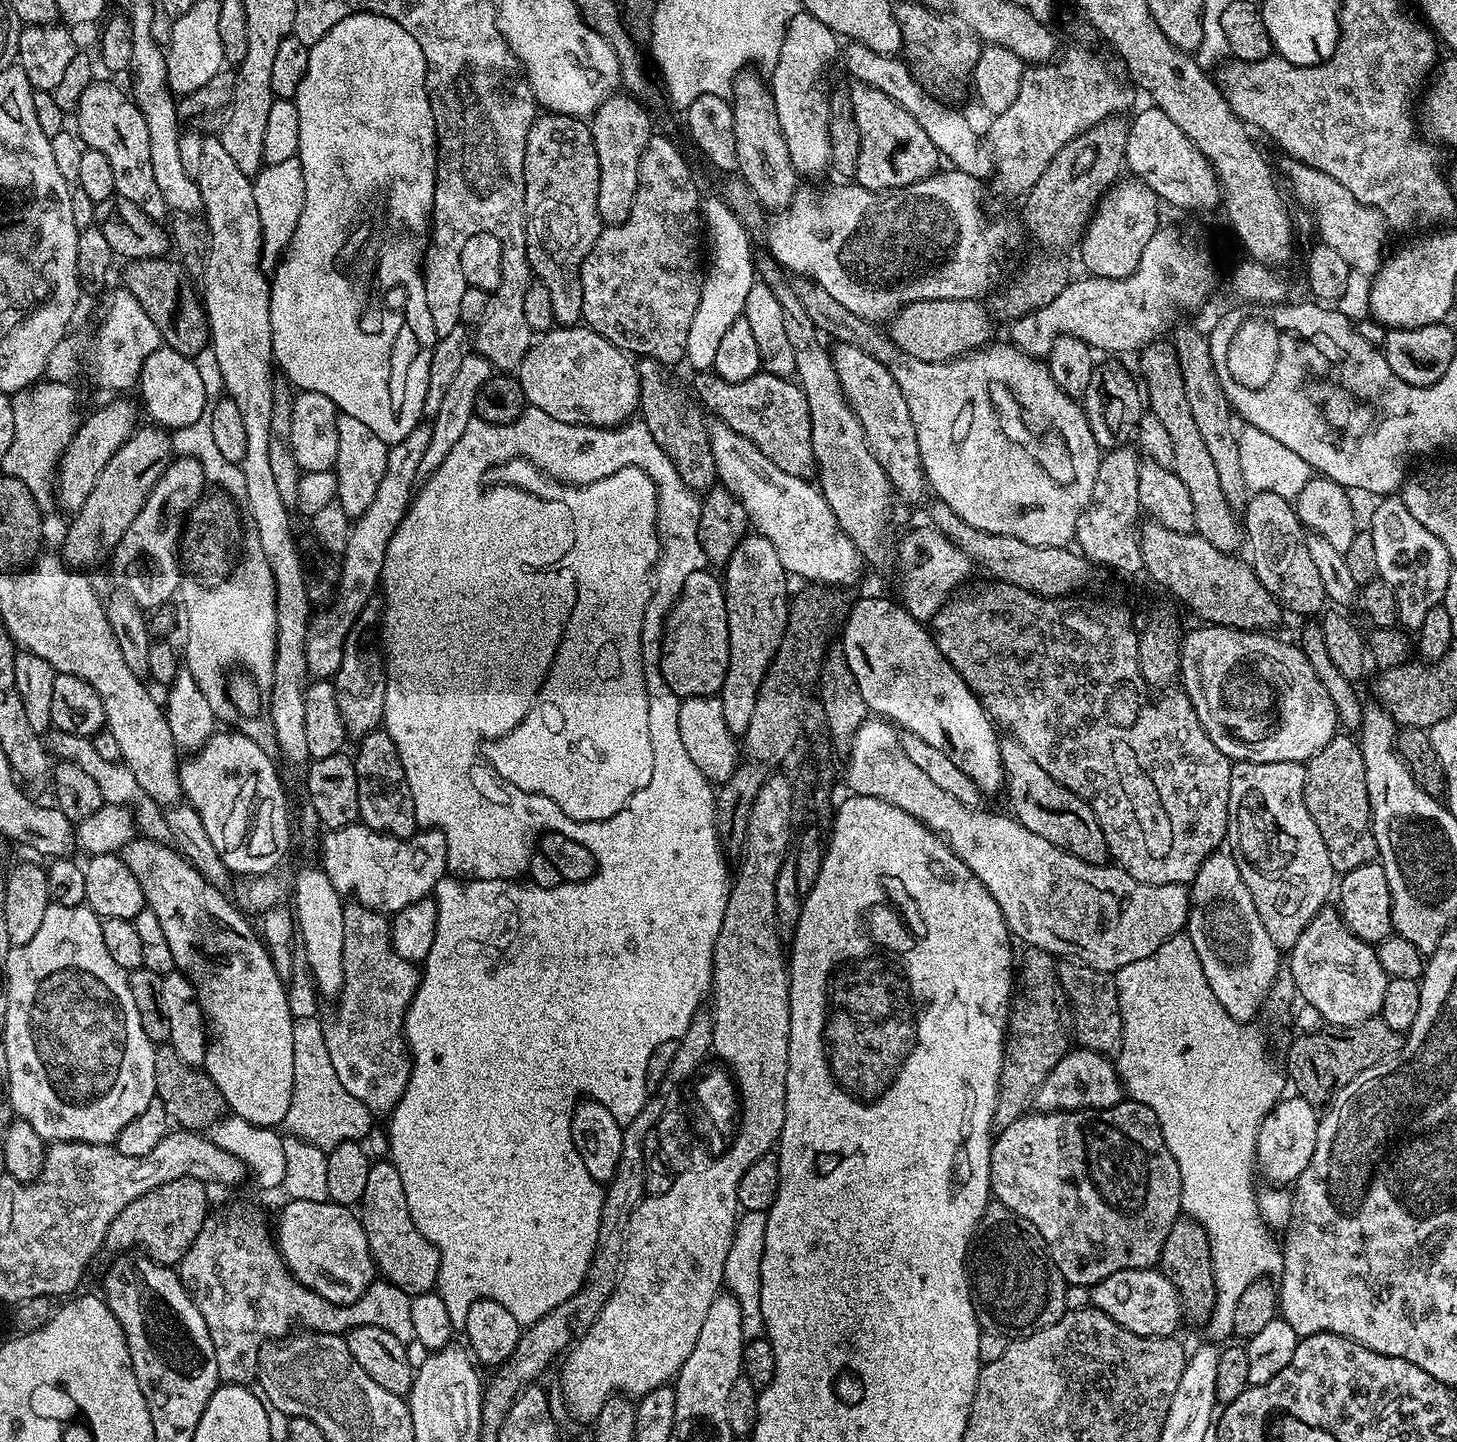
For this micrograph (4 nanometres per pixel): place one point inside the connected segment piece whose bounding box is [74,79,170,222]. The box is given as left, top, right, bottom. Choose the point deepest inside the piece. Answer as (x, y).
(107, 119)

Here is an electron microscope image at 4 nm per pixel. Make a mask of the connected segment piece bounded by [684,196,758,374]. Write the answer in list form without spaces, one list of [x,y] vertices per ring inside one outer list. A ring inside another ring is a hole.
[[[712,196],[703,201],[702,204],[702,224],[706,229],[706,240],[712,243],[712,261],[707,261],[704,272],[704,285],[702,294],[698,302],[698,310],[694,313],[694,322],[690,322],[690,334],[686,338],[686,364],[700,374],[707,373],[712,367],[715,356],[718,354],[718,346],[722,343],[722,338],[726,335],[726,330],[730,330],[731,324],[741,319],[746,306],[746,294],[749,293],[753,283],[758,280],[756,273],[756,261],[754,259],[754,249],[752,250],[752,240],[749,229],[743,219],[735,212],[730,205],[718,197]]]

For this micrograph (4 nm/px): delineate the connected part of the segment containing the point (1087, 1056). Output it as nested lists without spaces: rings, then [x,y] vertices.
[[[1080,1046],[1068,1051],[1050,1070],[1046,1082],[1036,1091],[1034,1104],[1042,1112],[1077,1112],[1080,1108],[1109,1108],[1125,1096],[1117,1065],[1109,1057]]]

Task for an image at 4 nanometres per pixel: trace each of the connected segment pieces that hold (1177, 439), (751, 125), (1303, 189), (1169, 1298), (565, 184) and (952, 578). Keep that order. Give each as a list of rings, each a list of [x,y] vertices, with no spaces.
[[[1159,338],[1153,339],[1151,343],[1143,347],[1138,357],[1140,357],[1140,372],[1144,375],[1142,384],[1146,389],[1147,407],[1157,416],[1162,425],[1166,426],[1166,431],[1170,434],[1174,446],[1174,460],[1171,469],[1178,474],[1178,478],[1182,478],[1182,486],[1186,486],[1186,490],[1190,490],[1190,502],[1194,502],[1194,522],[1196,523],[1194,532],[1222,552],[1239,553],[1245,543],[1246,533],[1238,519],[1237,509],[1230,506],[1230,502],[1226,500],[1226,494],[1222,492],[1214,461],[1206,450],[1206,442],[1202,442],[1202,433],[1194,423],[1194,413],[1190,411],[1190,402],[1186,402],[1186,386],[1180,373],[1175,343],[1168,341],[1167,344],[1166,341],[1159,340]]]
[[[754,70],[737,74],[730,100],[734,114],[734,142],[738,150],[738,176],[752,187],[753,194],[765,209],[784,210],[792,203],[798,189],[798,173],[792,165],[786,138],[779,128],[774,98],[766,87],[765,77],[750,71]]]
[[[1284,158],[1280,168],[1293,194],[1316,215],[1316,228],[1324,239],[1323,247],[1333,250],[1351,269],[1374,275],[1384,260],[1384,239],[1390,235],[1380,211],[1358,202],[1358,198],[1354,198],[1354,194],[1350,194],[1342,182],[1334,182],[1330,174],[1319,172],[1317,168],[1303,164],[1300,160]]]
[[[1131,1268],[1118,1270],[1110,1274],[1102,1282],[1091,1285],[1091,1307],[1102,1310],[1118,1326],[1130,1330],[1139,1336],[1171,1336],[1177,1335],[1180,1319],[1185,1319],[1184,1301],[1180,1299],[1180,1291],[1170,1282],[1163,1271],[1156,1268]]]
[[[557,112],[537,115],[536,121],[530,126],[530,134],[526,138],[526,166],[524,167],[524,233],[526,234],[526,246],[528,247],[528,265],[532,267],[533,277],[545,284],[550,290],[550,299],[553,306],[553,318],[560,326],[576,326],[582,320],[582,282],[580,281],[580,262],[590,254],[594,242],[598,242],[602,231],[602,221],[598,214],[598,182],[600,171],[598,170],[598,154],[594,150],[594,138],[591,127],[579,116],[563,116]]]
[[[926,524],[910,531],[897,545],[896,552],[898,560],[900,556],[900,597],[901,605],[907,610],[915,620],[920,623],[929,623],[936,616],[938,610],[943,608],[953,597],[956,589],[974,569],[971,558],[962,549],[954,545],[944,534],[935,528],[935,525]]]

